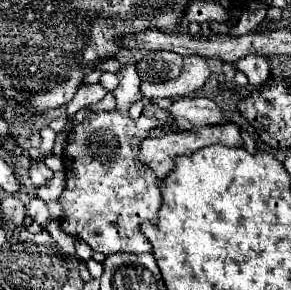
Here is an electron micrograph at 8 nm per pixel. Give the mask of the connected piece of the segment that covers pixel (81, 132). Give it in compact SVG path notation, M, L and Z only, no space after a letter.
M122 65L116 73L120 85L113 91L116 109L108 113L94 113L76 125L68 135L64 165L66 165L66 189L60 195L60 203L66 209L62 229L70 235L84 239L94 251L104 255L112 253L150 253L152 245L142 235L140 223L146 219L158 219L160 207L160 181L156 175L138 161L138 147L146 133L170 119L168 111L160 107L148 107L148 115L140 115L136 121L128 115L132 101L142 99L141 79L134 65Z

